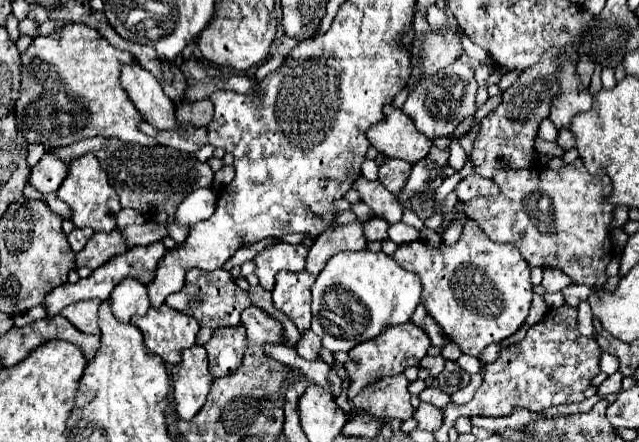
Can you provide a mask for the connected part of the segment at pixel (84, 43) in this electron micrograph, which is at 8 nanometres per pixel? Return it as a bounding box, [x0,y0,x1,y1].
[16,24,156,148]

